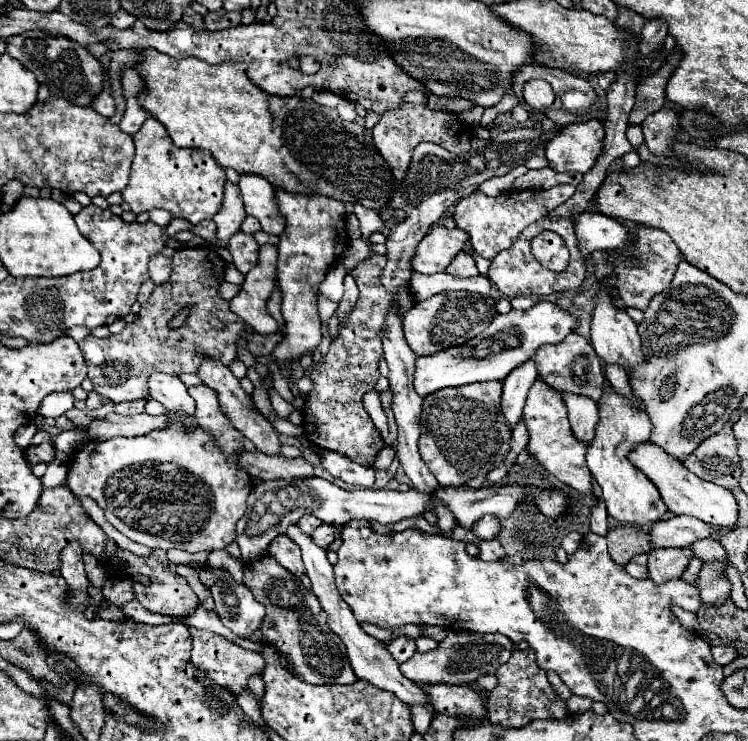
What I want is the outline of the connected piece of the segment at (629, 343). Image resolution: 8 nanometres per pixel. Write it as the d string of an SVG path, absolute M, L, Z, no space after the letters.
M605 289L599 291L597 295L597 305L595 305L595 313L591 317L591 343L595 347L595 353L605 361L605 363L613 363L613 365L621 365L623 369L631 371L637 365L645 365L647 357L643 355L643 345L641 345L641 337L637 333L637 323L623 311L617 309L611 301Z

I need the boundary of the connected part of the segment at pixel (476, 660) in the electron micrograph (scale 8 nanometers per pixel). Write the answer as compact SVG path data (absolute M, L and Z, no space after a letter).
M451 631L437 649L429 653L415 653L409 661L401 663L401 673L421 685L467 685L481 675L493 675L511 657L513 643L505 635L473 633L473 631Z

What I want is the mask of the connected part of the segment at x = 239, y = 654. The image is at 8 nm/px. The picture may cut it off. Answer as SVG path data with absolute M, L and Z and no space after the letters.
M189 627L191 631L191 639L193 639L193 645L191 645L191 663L193 667L209 677L213 683L225 687L227 691L231 691L235 697L239 697L243 691L247 691L247 681L249 677L253 675L261 675L263 669L265 669L265 657L263 653L259 651L247 651L243 647L239 647L237 643L217 635L217 633L211 633L211 631L199 631L195 627Z

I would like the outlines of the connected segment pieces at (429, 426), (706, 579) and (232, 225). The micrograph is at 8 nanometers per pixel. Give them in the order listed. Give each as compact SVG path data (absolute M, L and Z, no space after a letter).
M499 381L435 391L423 399L419 453L441 487L463 487L469 479L499 467L511 449L511 427L501 411Z
M707 561L703 563L697 581L693 583L699 589L699 597L703 605L721 607L731 595L731 581L725 575L727 563L723 561Z
M233 183L225 185L225 199L221 209L217 211L217 215L213 217L213 221L217 223L217 233L215 233L215 241L219 247L227 247L231 235L235 235L243 223L243 219L247 217L245 209L243 209L243 199L239 193L239 187Z

